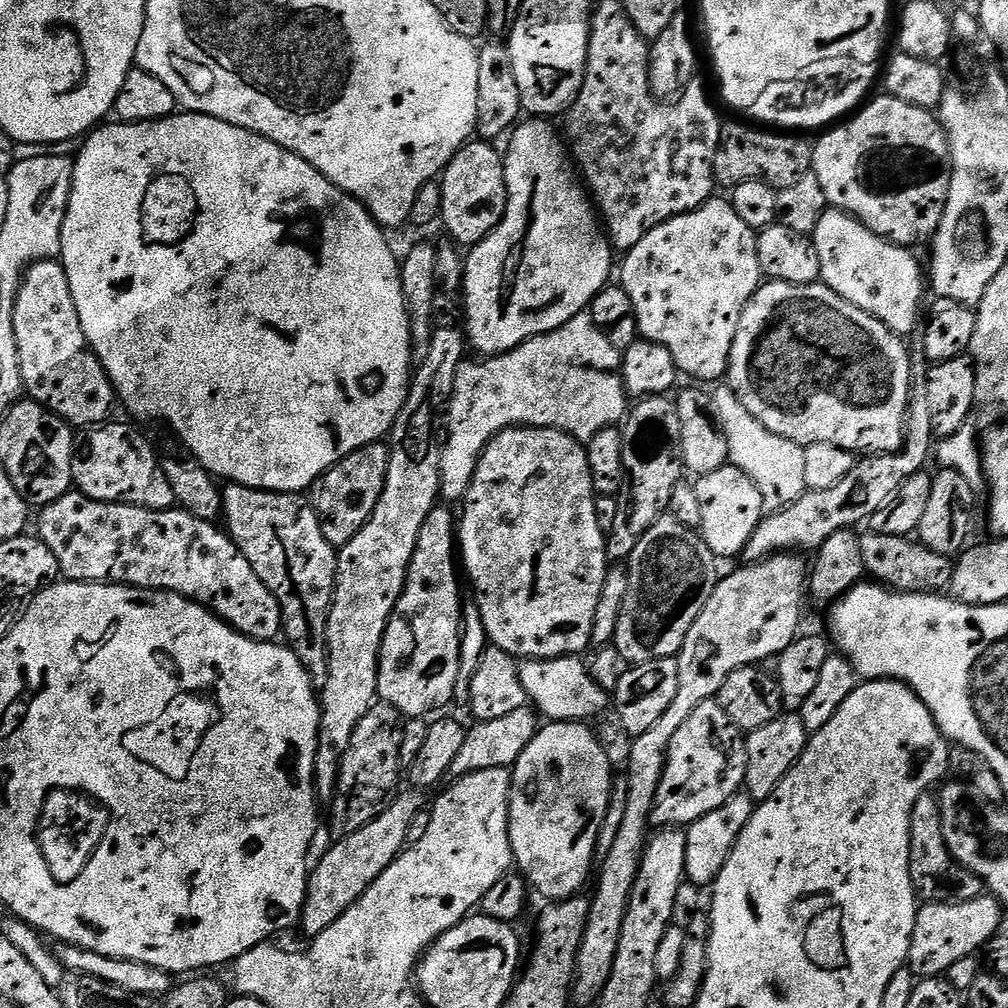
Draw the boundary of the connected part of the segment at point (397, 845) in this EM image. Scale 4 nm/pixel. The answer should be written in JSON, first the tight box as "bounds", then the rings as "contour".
{"bounds":[299,791,425,938],"contour":[[[401,791],[396,801],[388,807],[370,826],[362,826],[358,834],[341,836],[335,841],[336,845],[321,858],[315,861],[308,878],[308,896],[304,899],[304,911],[300,914],[299,927],[304,928],[305,937],[311,938],[322,934],[326,926],[338,922],[338,918],[362,895],[368,887],[404,851],[408,844],[410,822],[414,822],[414,814],[425,807],[419,791]]]}

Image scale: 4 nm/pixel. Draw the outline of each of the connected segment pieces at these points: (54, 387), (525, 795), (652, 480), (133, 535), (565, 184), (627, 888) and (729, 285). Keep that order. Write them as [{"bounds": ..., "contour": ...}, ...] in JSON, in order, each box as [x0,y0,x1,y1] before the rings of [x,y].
[{"bounds":[14,259,114,430],"contour":[[[59,259],[39,260],[24,273],[14,306],[14,338],[18,342],[20,373],[27,399],[36,401],[59,420],[77,429],[80,427],[80,430],[99,426],[111,417],[108,415],[112,412],[112,400],[114,404],[114,389],[102,362],[96,357],[96,351],[89,346],[86,334],[82,334],[82,322],[78,322],[74,294],[70,294],[70,282]]]},{"bounds":[508,722,614,902],"contour":[[[548,722],[543,725],[537,731],[535,738],[530,742],[530,746],[526,746],[526,750],[522,750],[522,754],[519,758],[516,759],[515,764],[512,765],[510,771],[512,773],[512,789],[510,790],[510,794],[508,795],[508,833],[510,834],[510,842],[512,843],[512,858],[515,864],[515,867],[519,869],[522,873],[525,880],[528,881],[531,891],[533,893],[536,892],[540,896],[545,896],[543,899],[548,902],[555,902],[558,900],[569,900],[570,897],[577,895],[581,891],[580,887],[583,886],[584,883],[588,880],[588,871],[591,870],[592,864],[594,868],[594,861],[596,860],[596,843],[598,842],[598,834],[602,830],[602,822],[606,818],[606,814],[608,813],[608,807],[610,806],[610,802],[612,801],[612,786],[614,783],[614,775],[612,776],[612,760],[608,757],[608,752],[606,749],[600,745],[600,740],[595,736],[594,733],[591,732],[589,725],[584,722],[577,722],[574,724],[562,724],[559,722]]]},{"bounds":[607,396,686,561],"contour":[[[646,396],[635,401],[622,424],[622,466],[624,481],[616,505],[618,518],[614,530],[607,533],[608,559],[627,561],[628,555],[638,546],[638,538],[668,512],[674,486],[685,479],[686,469],[682,458],[682,422],[678,422],[675,399],[668,396]]]},{"bounds":[38,490,284,642],"contour":[[[69,490],[65,496],[58,498],[54,503],[43,505],[39,512],[40,529],[38,529],[38,535],[42,542],[46,542],[46,546],[50,546],[54,558],[58,558],[60,574],[65,581],[77,580],[80,584],[99,584],[101,582],[105,584],[126,584],[130,588],[151,588],[158,592],[176,592],[179,596],[193,600],[195,604],[200,604],[203,608],[208,609],[209,612],[219,616],[225,624],[235,628],[242,635],[249,636],[252,640],[272,642],[281,635],[284,623],[280,617],[280,604],[274,598],[274,594],[270,594],[270,590],[266,590],[262,578],[258,578],[258,574],[254,574],[254,566],[250,566],[250,562],[246,562],[246,558],[238,550],[238,546],[228,537],[227,531],[221,530],[219,527],[216,529],[215,523],[199,520],[188,512],[179,510],[155,512],[149,508],[136,508],[133,504],[107,504],[101,500],[92,500],[89,496],[82,495],[78,490]]]},{"bounds":[462,118,614,358],"contour":[[[528,118],[511,133],[504,156],[508,187],[504,217],[487,238],[471,245],[469,252],[472,253],[467,253],[464,262],[462,324],[471,351],[473,348],[484,358],[499,356],[530,338],[558,330],[591,305],[593,298],[609,283],[608,275],[614,272],[614,249],[594,211],[593,201],[578,179],[561,133],[559,136],[548,124],[551,123],[544,118]]]},{"bounds":[574,554,806,1005],"contour":[[[777,554],[767,560],[745,563],[745,568],[732,572],[728,577],[717,579],[714,594],[710,594],[710,602],[698,614],[698,622],[690,626],[690,634],[686,634],[686,642],[682,646],[678,662],[678,694],[674,694],[674,702],[670,702],[666,714],[646,730],[646,734],[635,737],[631,741],[632,749],[628,752],[628,797],[626,798],[626,815],[622,818],[622,827],[618,830],[618,838],[614,838],[614,847],[610,854],[601,861],[600,878],[596,882],[596,896],[591,899],[592,909],[586,926],[586,934],[582,938],[582,946],[578,950],[576,978],[574,981],[574,1000],[580,1004],[595,1005],[599,1001],[602,990],[610,978],[610,970],[614,970],[614,954],[618,954],[618,938],[622,934],[622,918],[626,918],[626,910],[630,902],[630,894],[634,890],[634,878],[638,878],[640,863],[644,857],[646,841],[649,839],[648,824],[652,820],[652,807],[658,794],[658,786],[662,782],[664,767],[668,761],[670,742],[674,742],[674,734],[682,727],[682,722],[702,706],[702,702],[719,697],[722,682],[734,674],[739,668],[751,668],[759,665],[760,660],[771,661],[779,657],[790,642],[794,642],[800,628],[800,611],[806,600],[806,564],[796,554]]]},{"bounds":[618,198,762,380],"contour":[[[713,198],[701,208],[662,222],[623,257],[624,265],[618,268],[619,283],[634,302],[640,336],[666,346],[674,354],[677,373],[685,372],[696,380],[725,379],[742,312],[762,283],[756,237],[754,229],[734,214],[732,203]]]}]

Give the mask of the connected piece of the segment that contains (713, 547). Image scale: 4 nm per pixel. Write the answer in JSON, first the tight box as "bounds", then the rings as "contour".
{"bounds":[695,466,766,558],"contour":[[[725,466],[714,470],[714,474],[706,474],[695,481],[698,502],[702,509],[702,522],[699,533],[703,536],[706,546],[718,558],[737,556],[743,553],[746,542],[750,542],[750,534],[766,515],[764,499],[754,486],[754,482],[742,470]]]}

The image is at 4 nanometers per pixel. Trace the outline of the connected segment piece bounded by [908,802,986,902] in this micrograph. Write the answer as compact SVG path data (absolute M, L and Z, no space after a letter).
M921 802L912 811L912 860L910 878L917 893L928 902L955 902L973 900L985 895L986 889L969 868L957 864L950 854L944 837L944 826L940 819L940 810L935 803Z

